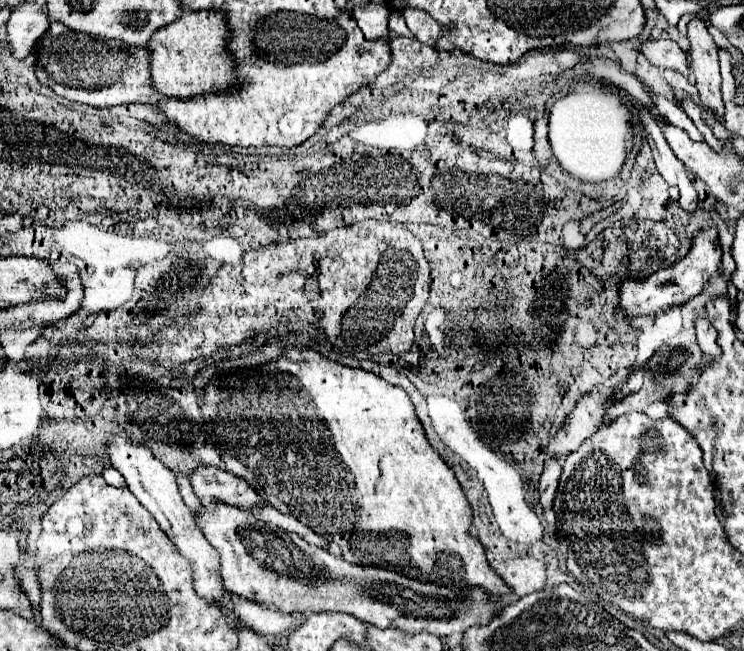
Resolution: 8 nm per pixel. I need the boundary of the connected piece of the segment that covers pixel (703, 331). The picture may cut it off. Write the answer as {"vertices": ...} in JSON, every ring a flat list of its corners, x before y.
{"vertices":[[698,316,694,320,696,326,696,342,710,358,718,358,718,344,716,344,716,328,710,324,706,316]]}

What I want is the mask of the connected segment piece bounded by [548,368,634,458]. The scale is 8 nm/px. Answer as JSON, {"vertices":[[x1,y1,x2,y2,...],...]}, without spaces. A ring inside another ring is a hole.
{"vertices":[[620,368,612,378,598,384,592,392,588,392,574,406,574,410,566,416,558,434,550,440,550,446,548,446,550,458,552,456,558,456,558,458,568,456,570,452,578,450,578,446,586,438,590,438,590,434,594,434,598,430,598,426,604,422,606,410,610,406,606,400,602,400,602,396,614,394,614,390,620,388,630,378,632,372,634,372,634,368]]}

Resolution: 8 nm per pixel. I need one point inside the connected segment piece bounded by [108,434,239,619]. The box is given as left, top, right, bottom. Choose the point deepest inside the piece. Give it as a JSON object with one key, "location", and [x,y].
{"location":[154,485]}

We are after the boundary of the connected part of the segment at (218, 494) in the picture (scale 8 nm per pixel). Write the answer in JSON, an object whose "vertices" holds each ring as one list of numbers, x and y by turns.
{"vertices":[[214,466,198,468,190,476,190,482,196,496,202,500,212,500,212,502,218,500,218,502,224,502,228,506,236,506,242,510,254,510,256,506,264,504,264,500,254,492,250,484]]}

